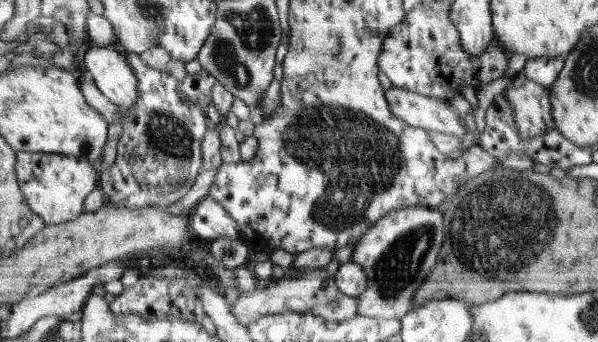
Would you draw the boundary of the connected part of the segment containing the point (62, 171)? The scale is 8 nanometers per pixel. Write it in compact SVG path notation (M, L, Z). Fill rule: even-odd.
M20 151L16 168L24 198L46 225L65 223L79 217L86 212L86 197L100 188L100 167L72 155Z

